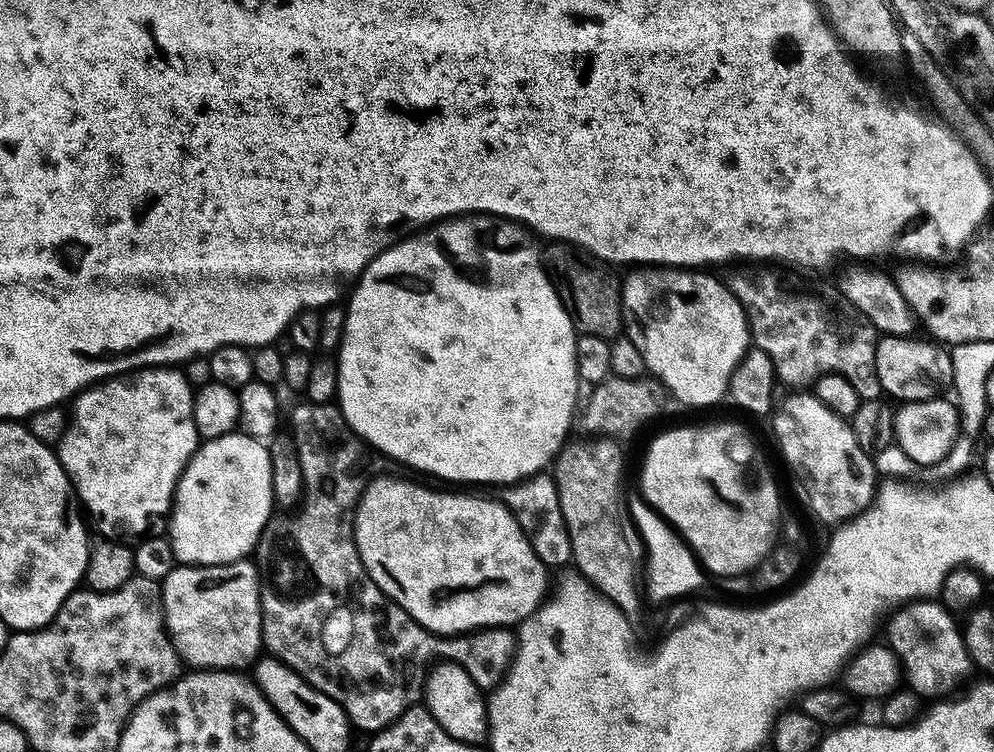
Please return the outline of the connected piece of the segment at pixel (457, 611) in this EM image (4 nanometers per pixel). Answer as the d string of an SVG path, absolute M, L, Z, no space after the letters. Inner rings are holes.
M380 476L377 480L369 479L365 483L364 492L360 495L360 503L356 505L354 531L356 549L362 558L364 569L370 574L372 581L384 591L384 595L391 603L406 610L406 614L410 614L410 618L414 618L425 630L435 632L437 636L454 636L477 630L519 625L521 620L525 620L531 612L535 612L544 603L546 593L549 591L547 572L549 569L546 567L537 545L536 548L532 545L535 543L524 533L522 526L518 526L511 510L496 498L487 500L484 496L463 496L460 492L435 492L434 489L423 488L422 485L415 484L412 480L399 480L396 476Z

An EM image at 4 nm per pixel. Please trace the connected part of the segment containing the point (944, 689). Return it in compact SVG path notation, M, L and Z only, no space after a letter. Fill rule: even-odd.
M913 602L897 612L900 613L888 628L887 643L900 659L903 679L909 684L907 687L917 697L948 698L959 693L964 679L974 672L974 665L961 629L952 621L955 620L953 613L940 602Z

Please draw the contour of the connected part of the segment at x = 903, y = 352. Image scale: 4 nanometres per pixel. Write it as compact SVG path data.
M881 335L876 341L876 369L880 391L893 401L934 400L943 393L940 392L943 388L947 389L951 385L951 355L939 343L916 339L912 336Z

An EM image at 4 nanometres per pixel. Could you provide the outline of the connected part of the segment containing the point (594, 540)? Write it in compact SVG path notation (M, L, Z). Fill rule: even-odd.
M603 439L565 443L554 461L554 479L579 575L614 606L632 614L636 599L642 596L641 589L636 589L636 560L632 557L632 539L638 533L624 494L624 456L615 439Z

